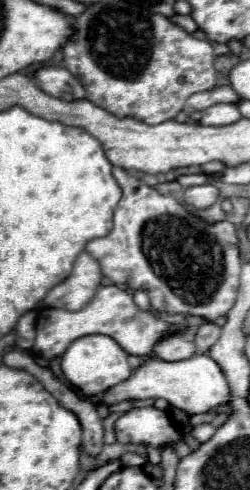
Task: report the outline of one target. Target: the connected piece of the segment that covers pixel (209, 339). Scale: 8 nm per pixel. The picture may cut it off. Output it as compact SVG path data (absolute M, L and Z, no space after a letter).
M203 324L197 332L197 352L205 354L221 336L221 328L215 324Z

